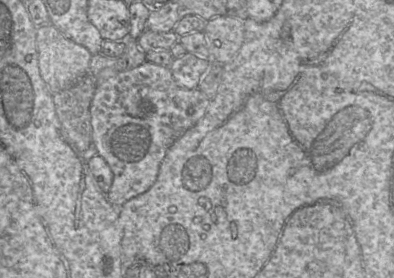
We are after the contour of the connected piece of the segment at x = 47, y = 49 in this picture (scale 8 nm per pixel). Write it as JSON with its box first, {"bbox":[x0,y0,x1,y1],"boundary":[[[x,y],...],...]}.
{"bbox":[36,23,93,93],"boundary":[[[50,23],[37,28],[36,47],[38,52],[40,75],[53,93],[70,87],[89,70],[93,54],[84,46],[66,38]]]}

